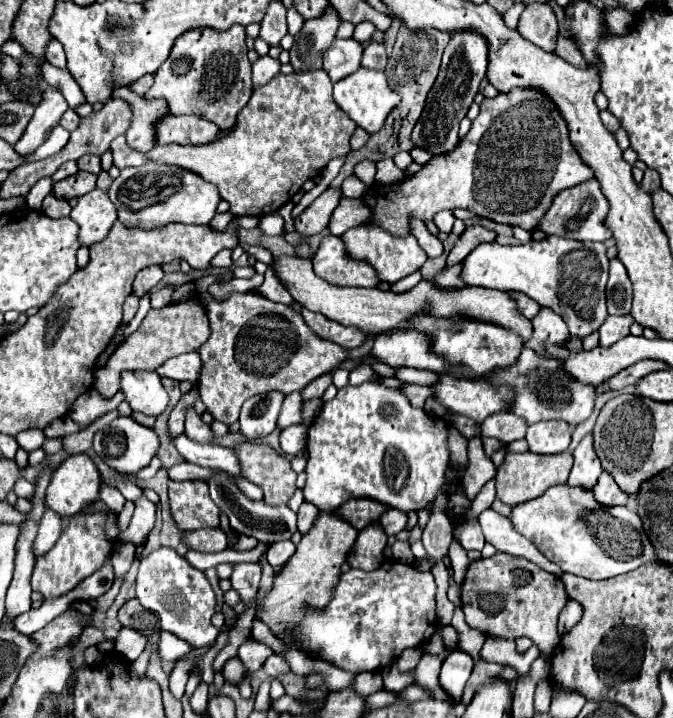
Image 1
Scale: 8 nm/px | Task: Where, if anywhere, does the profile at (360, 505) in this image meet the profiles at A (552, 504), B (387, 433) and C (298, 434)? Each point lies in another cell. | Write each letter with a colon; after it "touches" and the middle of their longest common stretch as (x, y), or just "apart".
A: apart
B: touches (364, 497)
C: apart

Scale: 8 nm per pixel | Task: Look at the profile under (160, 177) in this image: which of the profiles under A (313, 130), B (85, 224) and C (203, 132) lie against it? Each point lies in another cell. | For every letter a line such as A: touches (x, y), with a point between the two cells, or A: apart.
A: touches (183, 168)
B: touches (114, 203)
C: apart

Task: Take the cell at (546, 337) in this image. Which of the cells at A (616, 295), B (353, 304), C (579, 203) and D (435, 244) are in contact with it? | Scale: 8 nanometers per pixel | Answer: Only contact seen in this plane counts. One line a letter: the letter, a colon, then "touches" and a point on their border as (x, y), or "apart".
A: apart
B: touches (532, 331)
C: apart
D: apart

